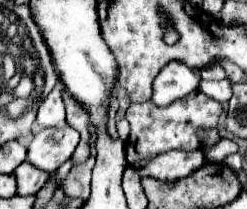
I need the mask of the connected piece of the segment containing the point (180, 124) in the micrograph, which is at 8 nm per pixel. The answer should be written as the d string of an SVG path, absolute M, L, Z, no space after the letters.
M195 90L167 108L157 108L151 102L131 104L127 110L127 120L131 124L131 134L125 142L127 162L133 164L141 158L155 156L167 150L197 150L201 148L197 128L213 128L221 116L221 104L217 100L207 98L201 90Z

